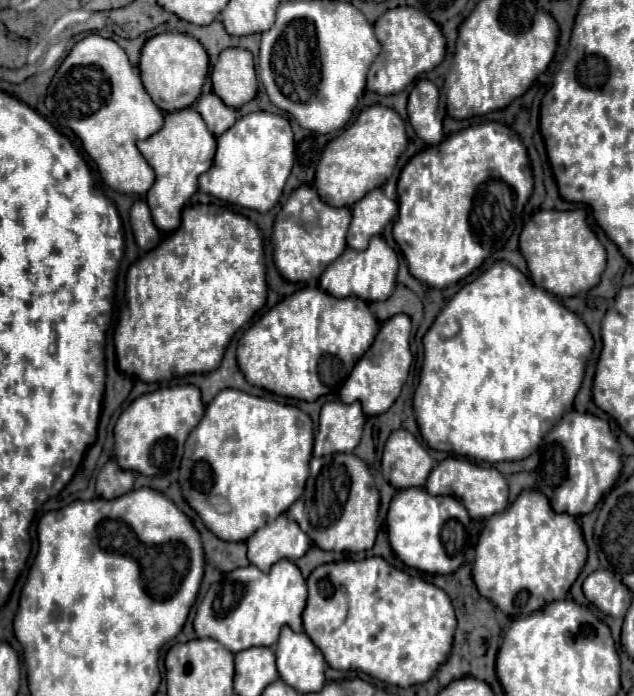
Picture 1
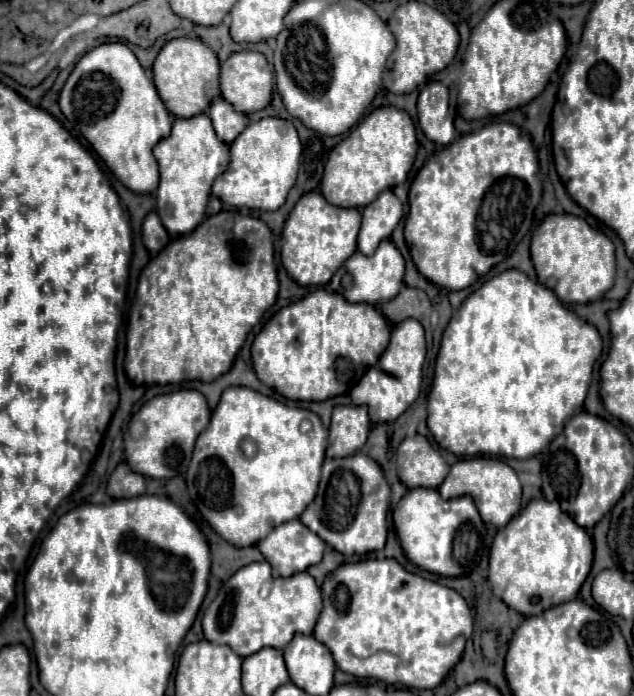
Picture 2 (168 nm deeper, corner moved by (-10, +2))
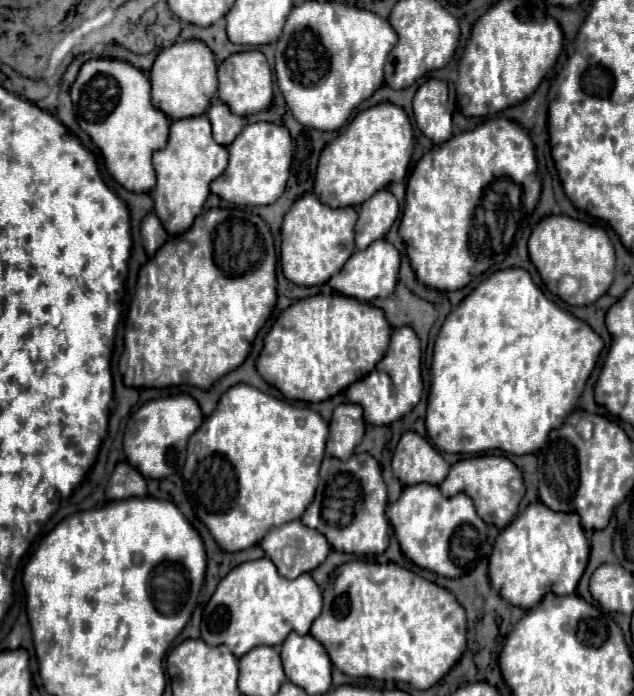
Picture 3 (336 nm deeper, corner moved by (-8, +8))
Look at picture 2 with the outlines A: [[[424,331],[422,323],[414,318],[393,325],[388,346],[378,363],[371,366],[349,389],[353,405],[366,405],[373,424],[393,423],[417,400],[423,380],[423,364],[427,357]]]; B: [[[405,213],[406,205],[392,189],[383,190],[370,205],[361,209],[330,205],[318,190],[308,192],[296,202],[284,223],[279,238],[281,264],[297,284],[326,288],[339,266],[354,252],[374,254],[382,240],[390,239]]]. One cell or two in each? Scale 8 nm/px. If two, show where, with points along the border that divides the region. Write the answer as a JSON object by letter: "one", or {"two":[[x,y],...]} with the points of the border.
{"A":"one","B":{"two":[[361,209],[360,226],[356,237],[357,250]]}}

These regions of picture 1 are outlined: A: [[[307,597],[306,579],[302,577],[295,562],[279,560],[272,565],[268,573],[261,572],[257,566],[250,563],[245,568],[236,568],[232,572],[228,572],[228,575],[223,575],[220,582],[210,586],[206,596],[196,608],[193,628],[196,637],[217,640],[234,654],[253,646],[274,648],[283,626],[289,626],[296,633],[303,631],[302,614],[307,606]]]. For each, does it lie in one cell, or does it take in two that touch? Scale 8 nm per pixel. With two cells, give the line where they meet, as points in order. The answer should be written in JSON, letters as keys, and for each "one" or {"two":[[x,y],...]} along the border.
{"A":"one"}

